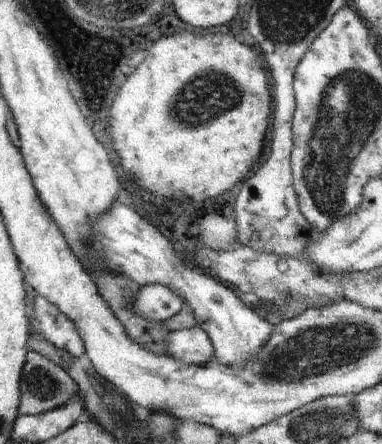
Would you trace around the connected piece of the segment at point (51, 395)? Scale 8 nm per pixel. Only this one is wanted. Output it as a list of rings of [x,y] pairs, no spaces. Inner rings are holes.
[[[30,349],[20,376],[20,394],[19,414],[37,415],[66,404],[79,390],[62,367]]]

